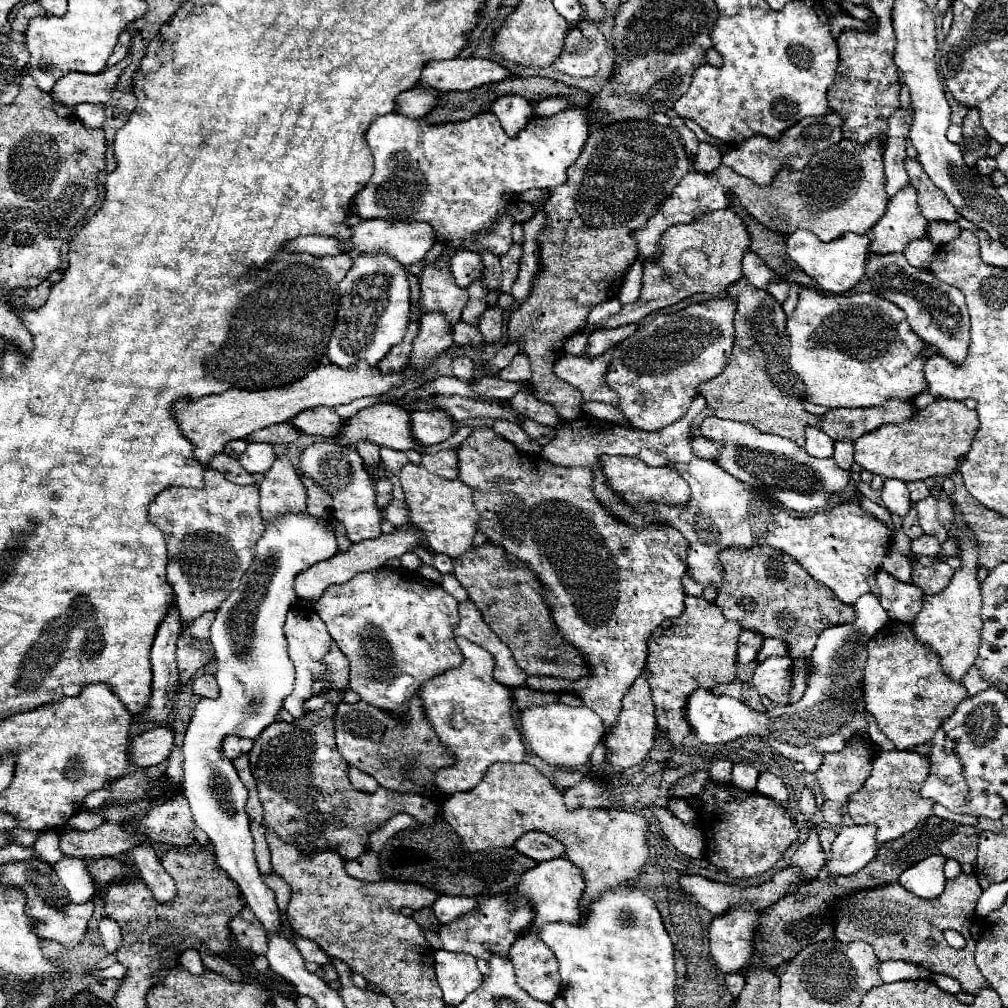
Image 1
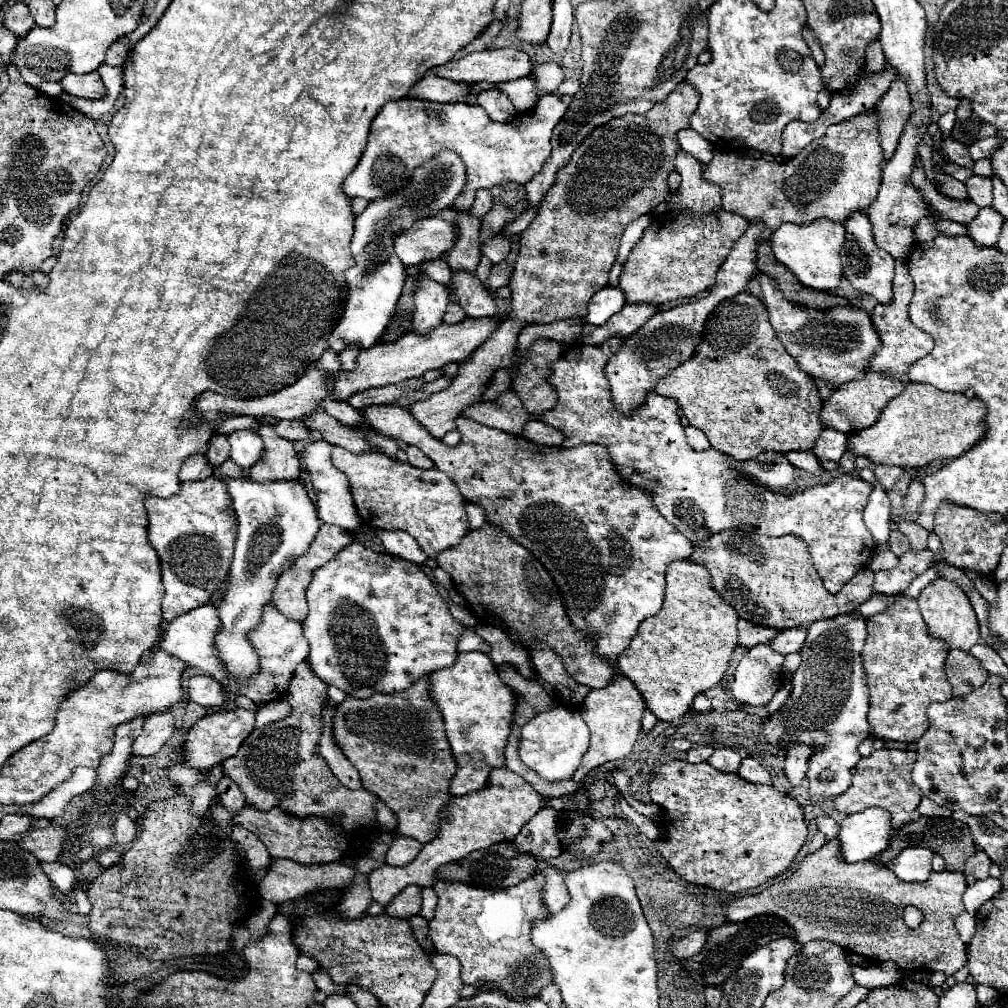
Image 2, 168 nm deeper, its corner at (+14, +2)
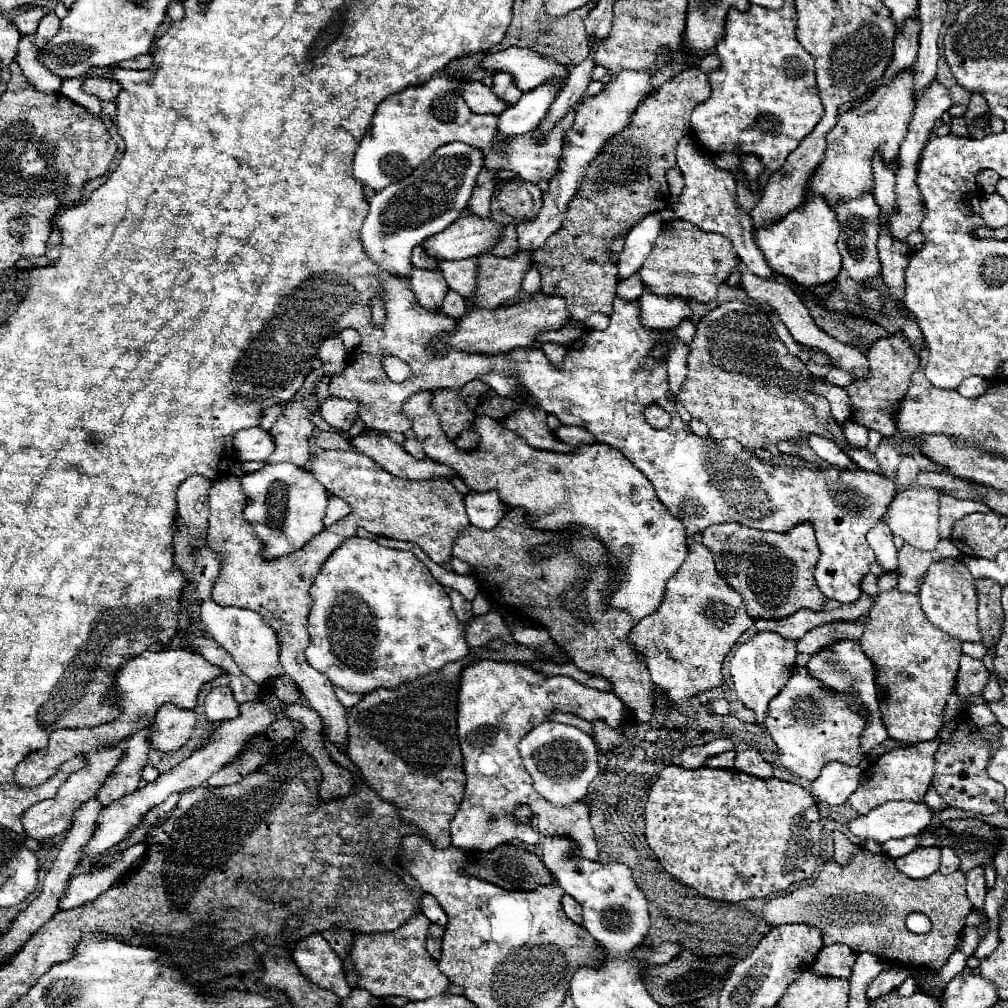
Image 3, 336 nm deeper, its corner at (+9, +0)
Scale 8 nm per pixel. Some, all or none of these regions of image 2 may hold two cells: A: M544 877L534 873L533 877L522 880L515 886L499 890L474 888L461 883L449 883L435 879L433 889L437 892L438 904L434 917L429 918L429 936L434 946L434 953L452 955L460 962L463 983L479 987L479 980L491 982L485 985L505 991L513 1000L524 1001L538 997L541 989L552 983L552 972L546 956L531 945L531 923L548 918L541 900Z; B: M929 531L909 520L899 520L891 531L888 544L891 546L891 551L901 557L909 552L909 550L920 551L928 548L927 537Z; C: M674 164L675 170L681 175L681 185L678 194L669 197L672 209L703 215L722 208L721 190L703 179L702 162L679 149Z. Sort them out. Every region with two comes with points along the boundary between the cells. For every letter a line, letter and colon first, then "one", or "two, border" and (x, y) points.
A: one
B: two, border (894, 527), (907, 538), (912, 548)
C: one

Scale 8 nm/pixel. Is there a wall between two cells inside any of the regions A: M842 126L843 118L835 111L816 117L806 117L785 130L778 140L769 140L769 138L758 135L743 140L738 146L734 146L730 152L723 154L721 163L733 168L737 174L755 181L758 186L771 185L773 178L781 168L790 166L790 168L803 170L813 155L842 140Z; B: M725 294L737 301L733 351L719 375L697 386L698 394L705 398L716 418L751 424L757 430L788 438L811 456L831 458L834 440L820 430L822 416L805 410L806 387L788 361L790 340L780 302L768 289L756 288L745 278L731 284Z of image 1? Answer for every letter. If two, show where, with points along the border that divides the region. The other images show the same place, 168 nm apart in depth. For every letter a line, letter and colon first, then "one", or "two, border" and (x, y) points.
A: one
B: two, border (819, 429), (809, 426), (805, 430), (805, 447)

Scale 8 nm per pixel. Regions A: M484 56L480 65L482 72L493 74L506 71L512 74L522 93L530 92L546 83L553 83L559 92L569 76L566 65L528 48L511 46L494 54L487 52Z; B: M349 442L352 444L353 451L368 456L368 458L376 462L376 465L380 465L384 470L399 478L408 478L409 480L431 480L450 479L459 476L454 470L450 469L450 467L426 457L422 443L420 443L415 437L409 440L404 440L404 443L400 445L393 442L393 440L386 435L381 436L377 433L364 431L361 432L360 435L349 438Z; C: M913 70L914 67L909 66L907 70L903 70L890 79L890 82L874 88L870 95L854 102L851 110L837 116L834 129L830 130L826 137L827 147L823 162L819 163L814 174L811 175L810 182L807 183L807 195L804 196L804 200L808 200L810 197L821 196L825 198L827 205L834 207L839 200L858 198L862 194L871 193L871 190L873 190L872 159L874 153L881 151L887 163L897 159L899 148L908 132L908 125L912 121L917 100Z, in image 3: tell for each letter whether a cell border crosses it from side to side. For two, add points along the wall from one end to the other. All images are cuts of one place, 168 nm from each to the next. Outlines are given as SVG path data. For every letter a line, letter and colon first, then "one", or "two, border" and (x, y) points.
A: one
B: two, border (402, 445), (415, 458), (427, 457)
C: one

